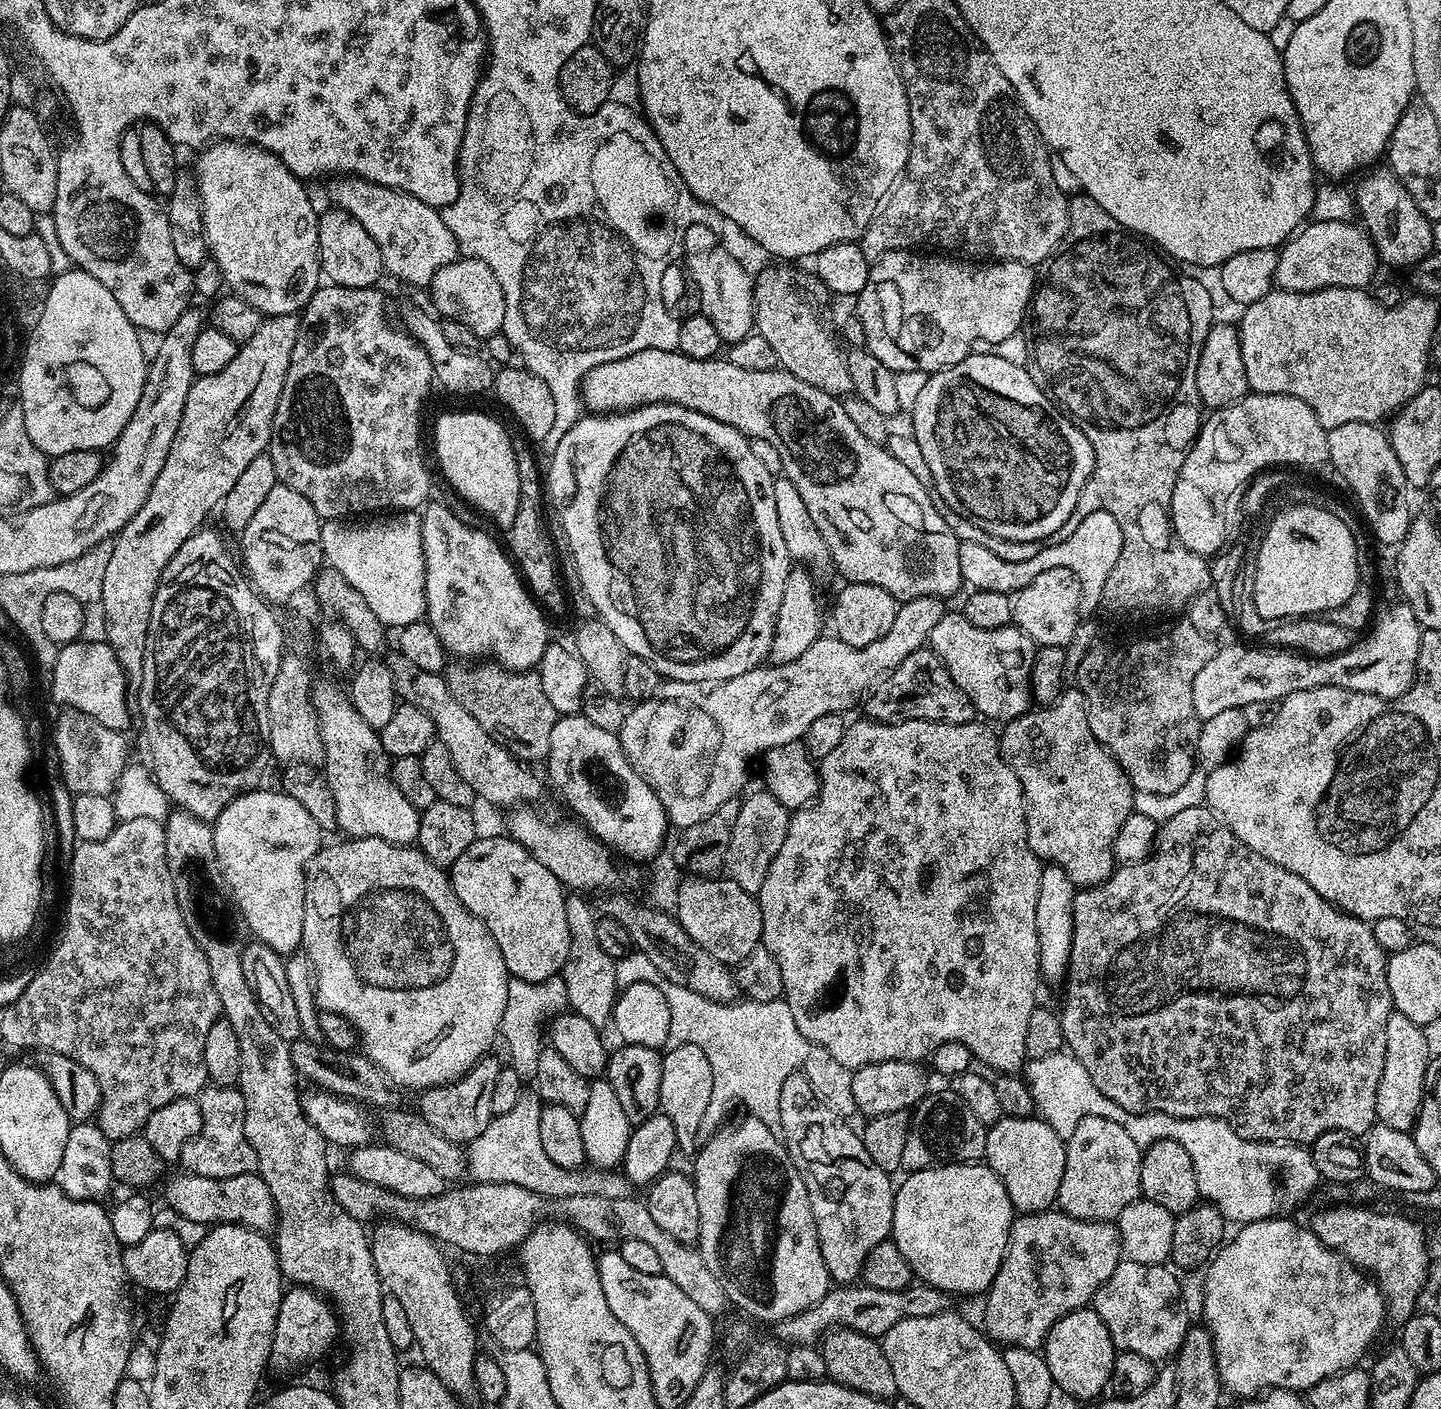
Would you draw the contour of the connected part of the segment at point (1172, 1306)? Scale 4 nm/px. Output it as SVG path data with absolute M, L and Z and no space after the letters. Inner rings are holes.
M1121 1259L1114 1274L1102 1282L1090 1307L1098 1314L1098 1318L1102 1318L1112 1345L1117 1350L1142 1354L1142 1358L1153 1362L1164 1362L1160 1360L1167 1356L1175 1357L1179 1353L1190 1321L1184 1309L1184 1292L1175 1274L1171 1267L1164 1264L1143 1264Z

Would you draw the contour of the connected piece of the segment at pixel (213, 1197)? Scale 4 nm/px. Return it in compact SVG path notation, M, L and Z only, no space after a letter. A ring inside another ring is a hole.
M256 1172L250 1174L238 1174L234 1178L202 1178L191 1174L180 1174L177 1180L169 1179L168 1204L175 1215L184 1217L189 1225L204 1224L203 1226L215 1226L217 1224L241 1224L252 1228L256 1232L271 1233L278 1223L276 1215L276 1203L270 1194L270 1186Z

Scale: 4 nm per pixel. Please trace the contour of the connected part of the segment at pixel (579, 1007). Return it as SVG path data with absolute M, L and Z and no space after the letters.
M580 894L569 895L566 899L566 926L570 926L570 954L562 969L565 980L568 1007L595 1028L603 1029L611 1021L616 1005L616 961L602 950L598 933L594 931L598 916Z

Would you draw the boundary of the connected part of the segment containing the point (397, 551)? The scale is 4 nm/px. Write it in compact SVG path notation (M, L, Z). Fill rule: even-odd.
M400 510L359 522L341 518L326 520L320 525L320 548L327 567L338 570L389 629L399 630L426 616L426 570L420 517L419 511Z

